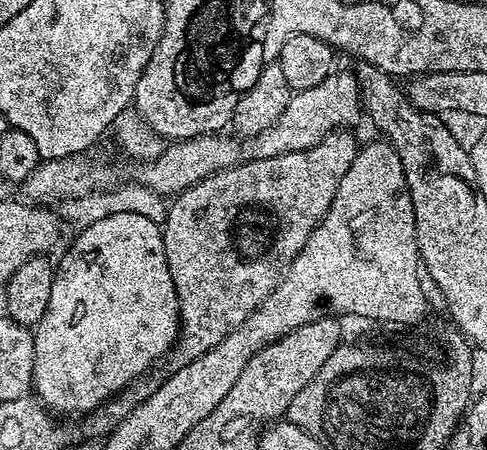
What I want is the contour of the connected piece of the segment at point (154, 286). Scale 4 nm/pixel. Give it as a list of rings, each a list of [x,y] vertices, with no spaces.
[[[119,212],[98,218],[98,222],[93,224],[83,225],[79,231],[76,241],[65,250],[60,264],[58,260],[55,265],[56,277],[54,278],[54,286],[50,286],[50,302],[46,305],[46,314],[42,314],[39,324],[35,325],[32,337],[34,342],[34,378],[32,379],[34,395],[47,411],[59,414],[64,418],[83,418],[95,408],[101,408],[106,400],[111,400],[128,385],[145,375],[153,366],[159,365],[156,363],[159,360],[161,363],[167,357],[177,336],[180,335],[180,299],[174,290],[174,282],[170,278],[161,225],[155,224],[142,214]]]

